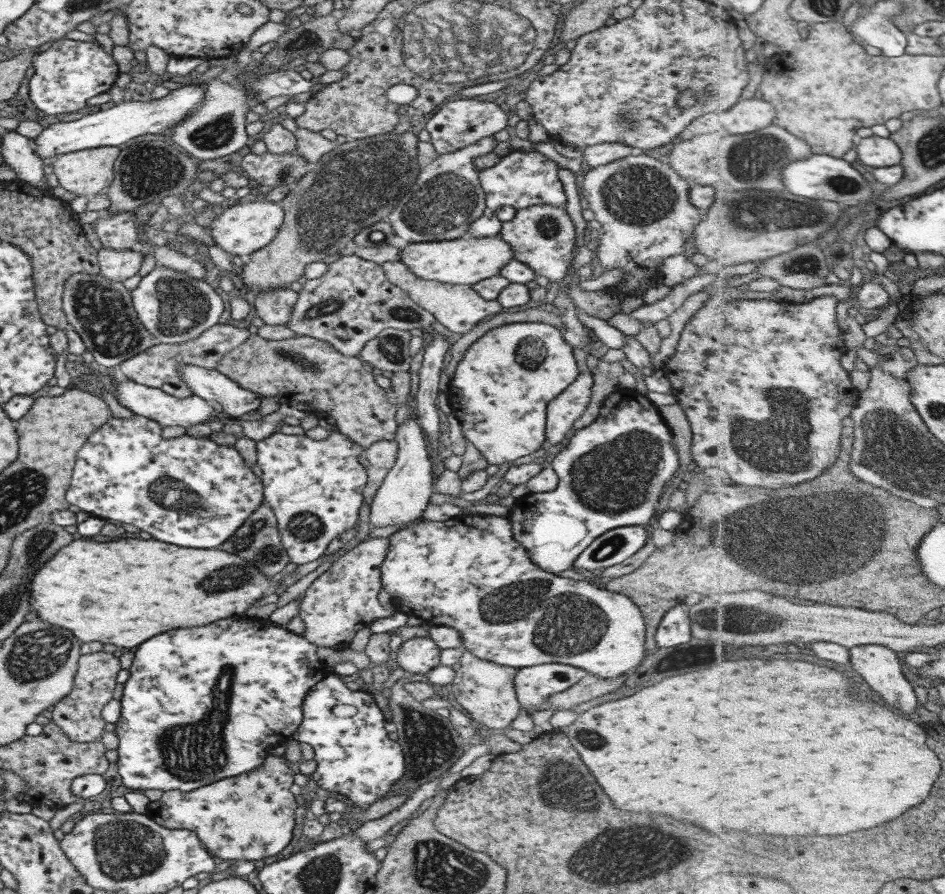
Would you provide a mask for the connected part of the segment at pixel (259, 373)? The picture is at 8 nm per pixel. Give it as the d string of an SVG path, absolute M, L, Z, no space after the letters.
M252 335L232 352L226 353L219 360L216 369L236 381L242 388L255 392L262 399L265 397L280 398L281 405L302 402L309 408L313 408L315 416L323 415L334 418L338 425L337 431L350 437L365 449L375 442L392 440L396 436L398 406L387 401L385 390L374 380L376 375L364 369L358 355L344 356L338 353L332 345L322 340L308 336L288 338L288 340L264 340L258 335Z

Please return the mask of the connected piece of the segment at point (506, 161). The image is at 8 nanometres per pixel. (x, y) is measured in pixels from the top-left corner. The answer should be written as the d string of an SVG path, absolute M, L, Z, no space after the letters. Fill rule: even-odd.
M512 150L500 158L494 166L479 172L481 187L486 193L485 212L468 228L469 237L494 237L501 235L501 220L494 211L497 208L510 206L513 209L523 210L530 206L546 204L554 207L563 207L567 202L564 186L558 177L558 164L539 151Z

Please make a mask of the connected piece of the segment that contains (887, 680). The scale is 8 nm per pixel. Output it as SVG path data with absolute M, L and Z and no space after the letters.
M871 644L852 648L851 655L854 670L859 672L868 684L872 684L883 698L886 698L886 702L890 702L892 706L896 706L898 710L902 710L907 715L917 714L920 708L920 698L916 694L914 683L906 678L896 650L887 646Z

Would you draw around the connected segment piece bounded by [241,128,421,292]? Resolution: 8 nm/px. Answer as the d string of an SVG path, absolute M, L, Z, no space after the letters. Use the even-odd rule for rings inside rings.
M412 128L410 130L402 132L402 134L396 133L396 131L390 131L389 133L373 136L363 139L351 139L347 140L345 143L340 144L339 142L334 142L334 148L330 149L324 156L321 156L315 162L315 170L314 172L307 172L303 176L303 180L300 183L295 183L291 191L288 195L280 201L280 206L284 208L284 224L282 224L282 228L280 228L280 232L276 234L276 237L272 242L270 242L264 248L253 252L250 256L245 259L242 280L244 283L248 285L250 290L254 292L258 291L271 291L275 288L289 287L292 283L298 281L302 276L304 276L304 270L308 264L312 264L312 262L318 262L324 260L326 255L336 254L341 249L345 248L352 244L353 238L358 235L364 228L371 226L372 224L381 222L382 220L387 219L388 215L393 211L393 209L398 205L398 202L406 195L409 188L415 182L415 179L421 172L419 166L417 166L417 144L418 144L418 136L414 134Z

